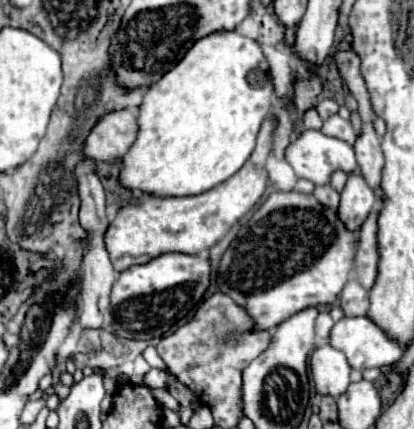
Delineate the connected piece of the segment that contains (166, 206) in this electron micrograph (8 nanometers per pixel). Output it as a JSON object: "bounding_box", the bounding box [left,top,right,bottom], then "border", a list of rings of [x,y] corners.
{"bounding_box":[105,117,277,271],"border":[[[267,117],[261,125],[259,137],[257,137],[257,147],[249,161],[227,181],[221,185],[193,197],[155,197],[155,195],[145,195],[139,205],[125,205],[119,209],[115,221],[109,225],[109,231],[105,235],[107,251],[111,255],[111,261],[115,269],[125,271],[131,265],[147,263],[153,257],[169,251],[179,251],[179,253],[189,253],[189,255],[199,255],[201,251],[213,247],[225,233],[261,199],[267,187],[267,157],[271,153],[273,145],[273,133],[277,127],[275,117]]]}

